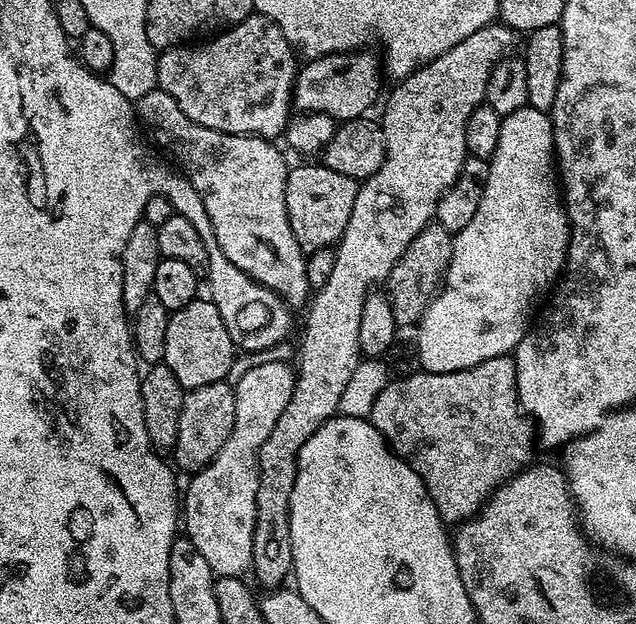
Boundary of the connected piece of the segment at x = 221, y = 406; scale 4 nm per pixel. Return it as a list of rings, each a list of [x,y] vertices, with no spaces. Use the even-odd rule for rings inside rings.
[[[228,380],[210,382],[210,386],[198,386],[184,393],[182,410],[178,414],[178,438],[170,450],[171,459],[176,459],[175,467],[187,474],[201,472],[222,450],[222,442],[230,438],[234,426],[234,402],[236,389]],[[173,456],[173,457],[172,457]]]

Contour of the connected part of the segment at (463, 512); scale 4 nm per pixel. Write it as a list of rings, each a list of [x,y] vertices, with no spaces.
[[[511,355],[490,358],[486,362],[482,362],[473,368],[458,370],[457,372],[447,372],[446,374],[425,372],[423,370],[415,371],[416,372],[410,373],[409,376],[402,377],[401,380],[396,380],[396,378],[389,379],[387,386],[381,390],[378,394],[378,398],[374,402],[370,419],[372,425],[379,430],[382,434],[382,438],[388,443],[388,447],[396,453],[396,456],[402,458],[420,475],[445,525],[456,526],[468,520],[471,516],[475,516],[476,513],[480,511],[485,500],[487,500],[505,480],[512,479],[516,473],[523,472],[525,468],[529,467],[530,461],[533,459],[531,456],[532,440],[534,444],[534,424],[520,406],[520,399],[516,393],[516,361]]]

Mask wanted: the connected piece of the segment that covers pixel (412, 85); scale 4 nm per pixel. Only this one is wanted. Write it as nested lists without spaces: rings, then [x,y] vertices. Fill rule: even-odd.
[[[493,22],[482,30],[474,30],[470,38],[458,42],[458,46],[446,50],[446,54],[434,58],[430,63],[419,65],[415,72],[399,81],[384,104],[384,117],[378,120],[386,142],[384,161],[369,180],[359,185],[354,210],[350,210],[350,222],[346,222],[346,230],[334,248],[334,270],[326,286],[315,289],[307,305],[308,317],[304,320],[304,333],[300,336],[300,368],[298,364],[294,372],[296,386],[282,414],[278,414],[270,436],[266,442],[262,442],[258,458],[258,496],[250,569],[251,575],[256,575],[257,582],[261,584],[261,589],[275,590],[287,581],[284,579],[292,576],[290,494],[294,490],[296,455],[302,450],[306,438],[310,438],[310,434],[314,434],[322,422],[339,413],[342,390],[346,390],[350,374],[354,374],[361,362],[358,330],[362,322],[362,306],[370,295],[368,287],[371,284],[383,285],[392,273],[392,266],[408,251],[412,239],[424,227],[433,223],[438,202],[443,198],[445,190],[458,178],[464,161],[470,155],[466,146],[468,116],[479,104],[485,103],[492,67],[511,53],[508,51],[515,40],[518,40],[517,33],[503,22]]]

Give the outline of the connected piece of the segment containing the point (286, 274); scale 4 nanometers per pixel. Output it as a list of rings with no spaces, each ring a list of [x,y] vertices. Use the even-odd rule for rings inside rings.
[[[159,86],[142,94],[142,98],[135,101],[134,112],[139,123],[156,132],[157,138],[180,159],[181,166],[185,168],[181,169],[186,173],[188,181],[204,199],[206,214],[210,214],[210,222],[214,226],[216,245],[221,248],[225,257],[252,280],[276,292],[289,306],[300,303],[303,305],[310,296],[304,265],[306,253],[298,246],[294,230],[290,230],[284,197],[290,164],[284,161],[283,154],[272,145],[275,143],[255,134],[219,132],[201,124],[194,124],[180,109],[178,102],[174,102],[174,98],[170,98],[170,94],[166,94]]]

